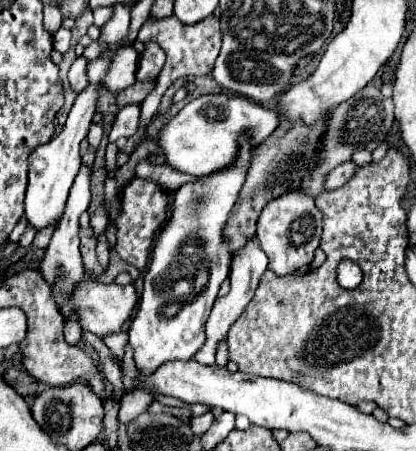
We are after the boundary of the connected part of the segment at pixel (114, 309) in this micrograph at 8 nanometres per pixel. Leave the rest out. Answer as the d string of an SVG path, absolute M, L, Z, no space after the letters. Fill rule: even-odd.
M86 274L84 280L78 284L76 292L72 294L72 298L62 304L62 298L54 292L54 298L56 298L56 304L60 306L60 312L64 314L64 318L70 318L74 306L78 306L78 322L84 330L90 330L94 332L98 338L104 338L106 334L116 334L122 330L124 322L132 316L132 310L138 302L138 294L136 294L136 288L132 284L128 286L118 286L118 284L102 284L98 282L92 274Z

